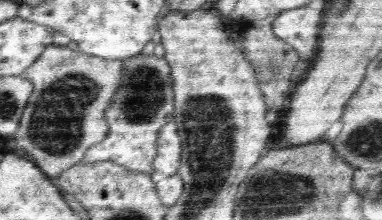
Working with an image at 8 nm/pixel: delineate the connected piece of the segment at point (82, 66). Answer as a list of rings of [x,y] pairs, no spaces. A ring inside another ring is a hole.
[[[46,46],[42,55],[28,68],[23,75],[33,84],[33,91],[22,114],[16,142],[24,148],[50,178],[62,174],[64,170],[81,162],[84,153],[96,142],[102,142],[108,134],[108,124],[104,118],[104,110],[108,108],[116,89],[123,80],[124,64],[120,60],[104,60],[96,56],[88,56],[74,51],[68,46]]]

